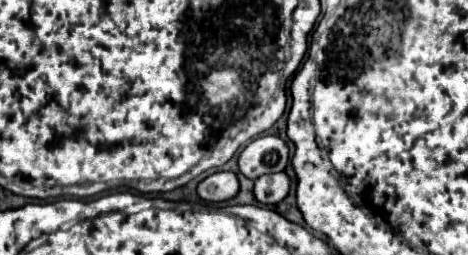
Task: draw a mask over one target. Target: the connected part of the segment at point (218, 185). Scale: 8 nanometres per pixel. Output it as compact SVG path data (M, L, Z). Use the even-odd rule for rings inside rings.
M216 172L198 184L198 196L206 202L224 202L238 194L238 176L234 172Z

